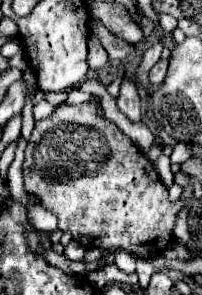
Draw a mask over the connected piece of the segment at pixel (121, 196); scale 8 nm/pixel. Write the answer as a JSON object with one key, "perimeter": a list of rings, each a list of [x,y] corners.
{"perimeter":[[[97,97],[81,105],[61,103],[47,119],[35,123],[25,149],[23,177],[25,191],[57,215],[61,231],[69,231],[87,249],[123,249],[153,259],[173,239],[179,201],[169,203],[153,163],[113,123],[97,115]]]}

